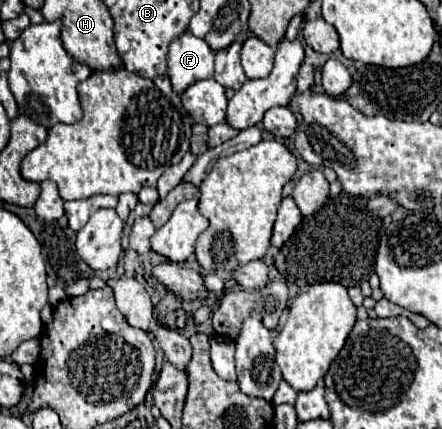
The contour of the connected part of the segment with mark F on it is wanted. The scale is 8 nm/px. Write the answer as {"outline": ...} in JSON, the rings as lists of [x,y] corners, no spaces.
{"outline":[[[185,31],[171,41],[167,53],[167,77],[175,93],[183,93],[191,83],[213,77],[213,51],[211,47]]]}

